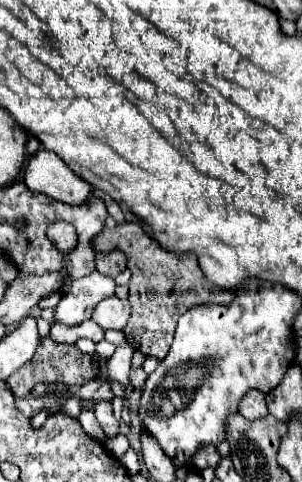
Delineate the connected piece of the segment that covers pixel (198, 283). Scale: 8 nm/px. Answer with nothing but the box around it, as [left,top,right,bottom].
[92,223,234,359]

